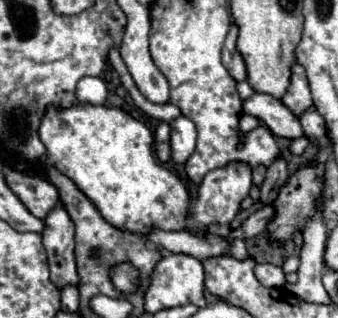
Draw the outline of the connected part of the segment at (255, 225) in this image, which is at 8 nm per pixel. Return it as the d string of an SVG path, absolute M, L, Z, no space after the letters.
M266 205L262 209L258 209L256 213L252 213L240 229L236 231L230 231L230 237L236 239L236 237L242 237L242 239L248 239L248 237L254 237L258 233L262 233L268 225L268 221L272 221L272 217L276 217L276 209L272 205Z

